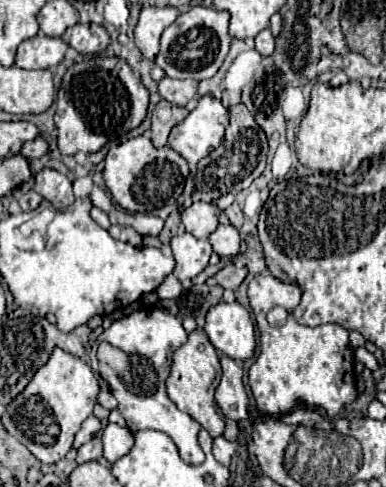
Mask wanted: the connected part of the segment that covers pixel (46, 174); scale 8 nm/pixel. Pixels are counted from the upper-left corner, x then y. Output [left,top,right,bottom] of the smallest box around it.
[35,170,73,210]

